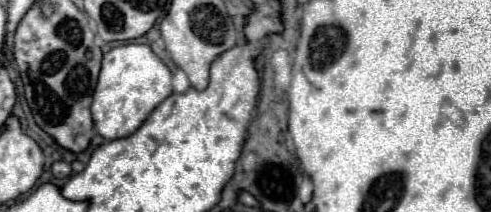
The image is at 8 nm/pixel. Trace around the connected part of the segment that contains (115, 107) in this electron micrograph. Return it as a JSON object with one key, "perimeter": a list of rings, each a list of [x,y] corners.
{"perimeter":[[[122,44],[104,54],[94,102],[90,106],[96,132],[104,140],[120,140],[134,134],[148,114],[170,94],[172,72],[146,44]]]}

